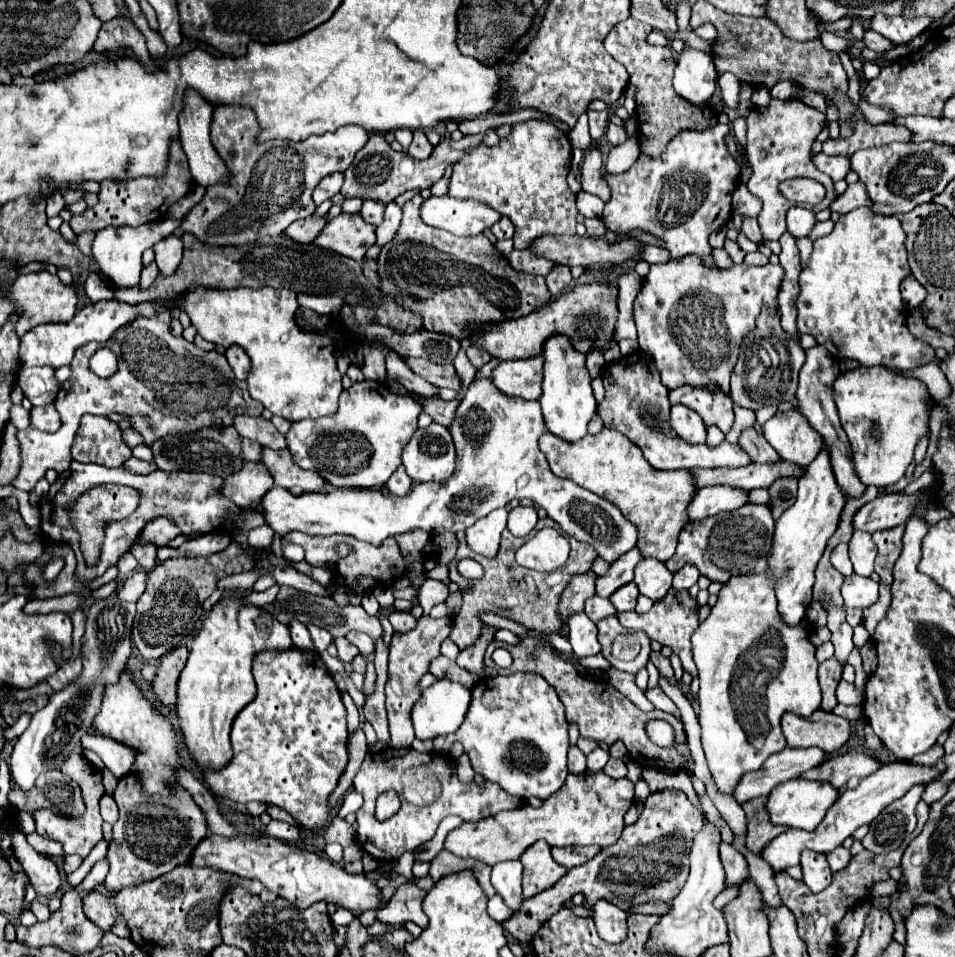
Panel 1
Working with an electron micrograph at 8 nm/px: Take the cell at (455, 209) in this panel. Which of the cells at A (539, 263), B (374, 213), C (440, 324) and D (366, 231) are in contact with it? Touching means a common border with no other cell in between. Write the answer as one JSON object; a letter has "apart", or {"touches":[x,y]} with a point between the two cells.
{"A":"apart","B":"apart","C":{"touches":[442,228]},"D":"apart"}

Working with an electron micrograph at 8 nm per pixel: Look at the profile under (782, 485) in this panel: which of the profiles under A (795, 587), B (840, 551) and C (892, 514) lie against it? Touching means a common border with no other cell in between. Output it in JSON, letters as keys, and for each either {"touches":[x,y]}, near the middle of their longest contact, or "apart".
{"A":{"touches":[790,504]},"B":"apart","C":"apart"}

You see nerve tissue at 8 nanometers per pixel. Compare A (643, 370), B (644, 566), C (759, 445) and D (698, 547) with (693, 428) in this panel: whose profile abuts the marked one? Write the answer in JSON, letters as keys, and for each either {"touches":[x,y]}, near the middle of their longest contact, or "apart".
{"A":{"touches":[678,434]},"B":"apart","C":"apart","D":"apart"}

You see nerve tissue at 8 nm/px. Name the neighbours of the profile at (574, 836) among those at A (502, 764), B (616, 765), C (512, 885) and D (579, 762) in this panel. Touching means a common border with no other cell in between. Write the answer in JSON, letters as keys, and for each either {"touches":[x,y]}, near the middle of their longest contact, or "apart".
{"A":{"touches":[558,788]},"B":{"touches":[612,776]},"C":{"touches":[504,860]},"D":{"touches":[577,773]}}

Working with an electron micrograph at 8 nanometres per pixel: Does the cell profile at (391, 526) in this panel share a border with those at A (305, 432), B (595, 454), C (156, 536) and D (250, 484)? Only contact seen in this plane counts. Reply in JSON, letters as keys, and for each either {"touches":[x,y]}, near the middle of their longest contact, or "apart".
{"A":{"touches":[356,488]},"B":{"touches":[587,489]},"C":"apart","D":{"touches":[265,494]}}

